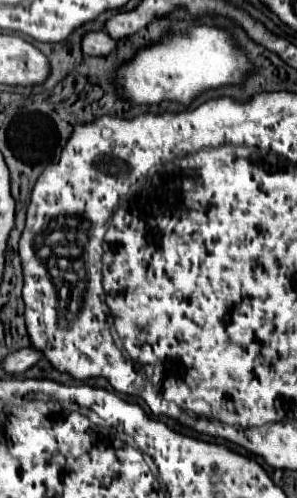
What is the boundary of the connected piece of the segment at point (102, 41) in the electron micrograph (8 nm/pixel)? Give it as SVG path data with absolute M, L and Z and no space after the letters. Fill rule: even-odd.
M88 31L80 41L80 49L84 55L108 55L110 51L114 51L114 45L116 41L104 31Z

